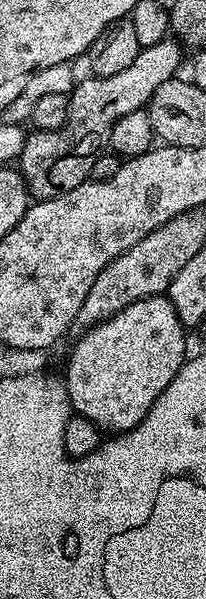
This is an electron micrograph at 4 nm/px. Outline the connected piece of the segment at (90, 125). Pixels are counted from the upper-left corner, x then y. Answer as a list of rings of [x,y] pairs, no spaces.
[[[167,37],[159,45],[142,47],[127,69],[111,73],[111,77],[88,77],[82,83],[80,80],[68,93],[69,112],[65,123],[54,131],[33,129],[25,136],[19,170],[30,196],[34,200],[59,197],[87,182],[91,165],[106,150],[111,125],[119,117],[127,117],[127,113],[148,108],[155,89],[180,72],[177,70],[181,67],[181,51],[182,44],[176,38]]]

